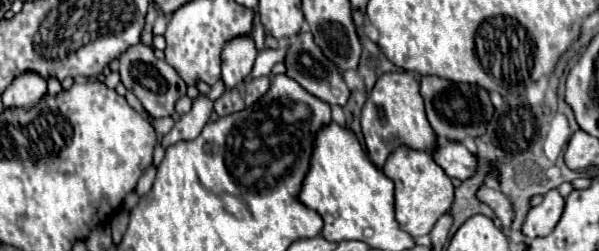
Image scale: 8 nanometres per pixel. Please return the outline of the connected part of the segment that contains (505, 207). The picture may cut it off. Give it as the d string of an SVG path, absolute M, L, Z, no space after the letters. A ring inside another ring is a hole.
M482 185L480 191L478 191L478 199L484 201L486 205L490 205L496 213L496 217L500 219L502 227L504 229L510 229L512 225L512 219L514 219L514 211L512 211L512 205L510 201L506 199L506 195L502 195L498 189L494 187L488 187L488 185Z

